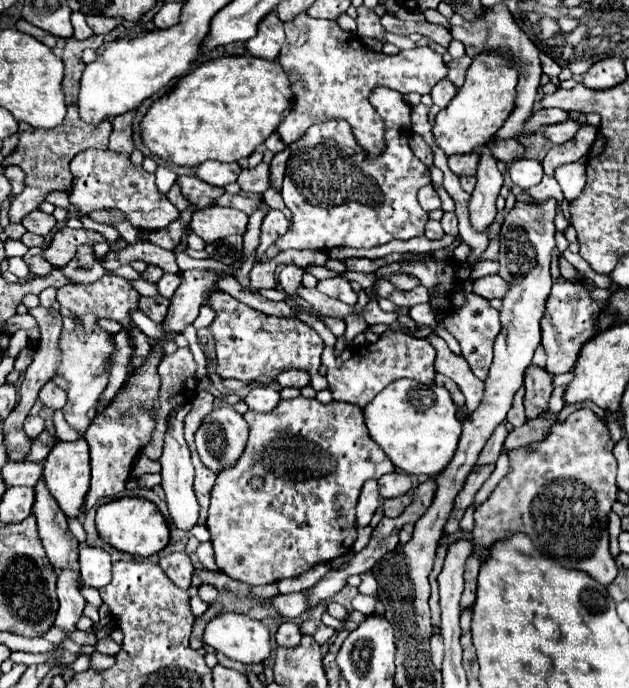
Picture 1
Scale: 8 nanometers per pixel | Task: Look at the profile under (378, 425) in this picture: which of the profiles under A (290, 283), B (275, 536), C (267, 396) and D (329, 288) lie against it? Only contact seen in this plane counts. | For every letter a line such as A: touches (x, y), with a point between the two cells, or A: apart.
A: apart
B: touches (376, 442)
C: apart
D: apart

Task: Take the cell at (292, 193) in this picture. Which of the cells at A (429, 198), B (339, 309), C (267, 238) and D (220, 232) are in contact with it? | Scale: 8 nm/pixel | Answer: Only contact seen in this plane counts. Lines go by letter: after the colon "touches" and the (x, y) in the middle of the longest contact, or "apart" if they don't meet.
A: touches (419, 201)
B: apart
C: touches (285, 233)
D: apart

